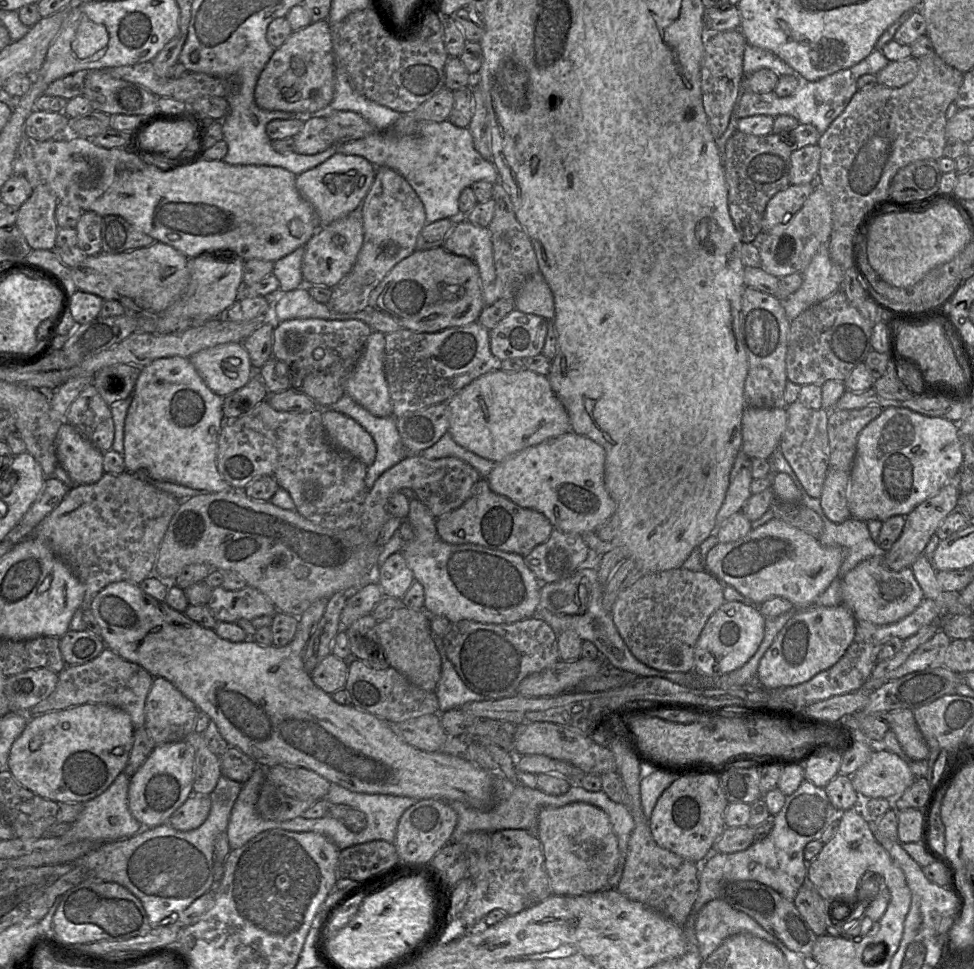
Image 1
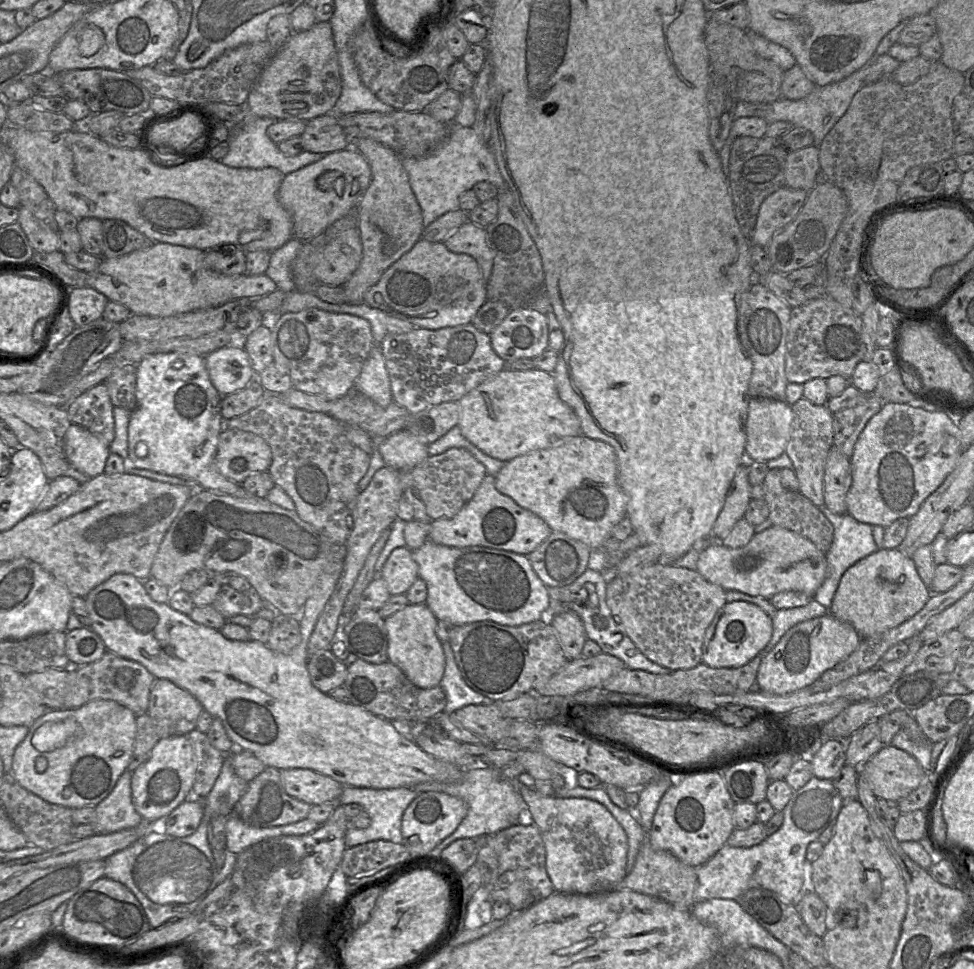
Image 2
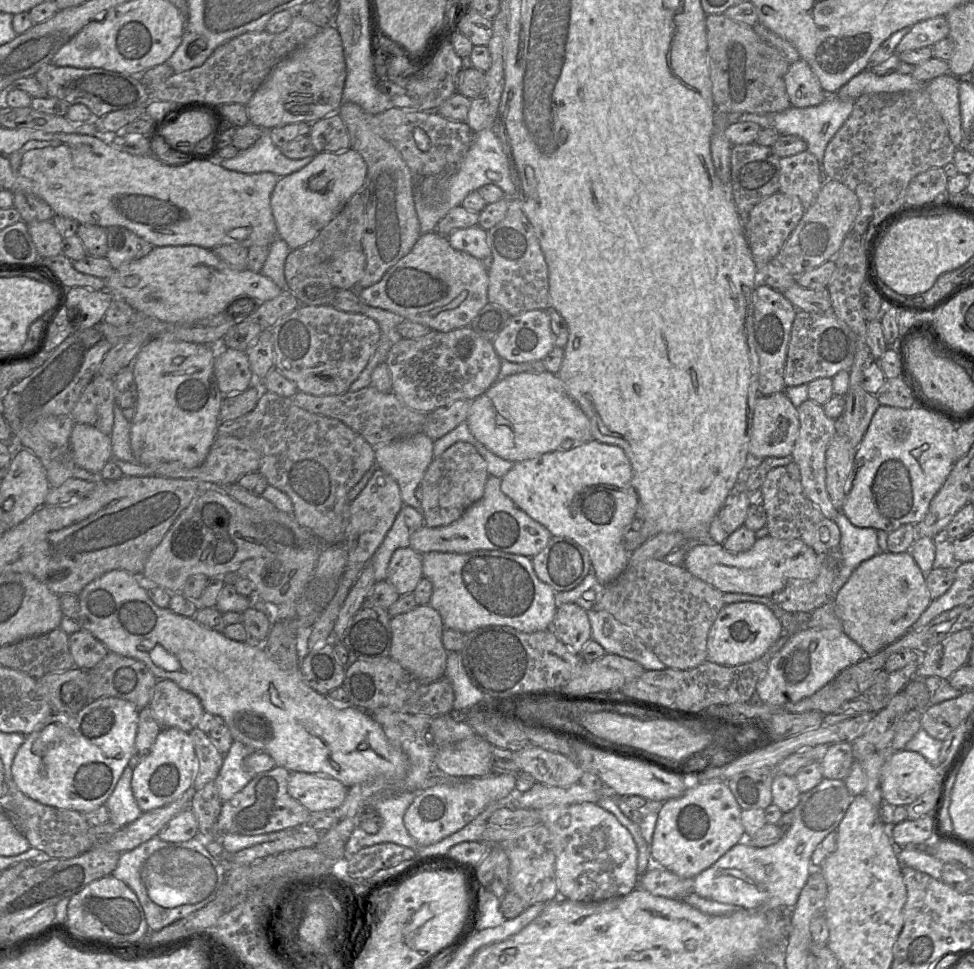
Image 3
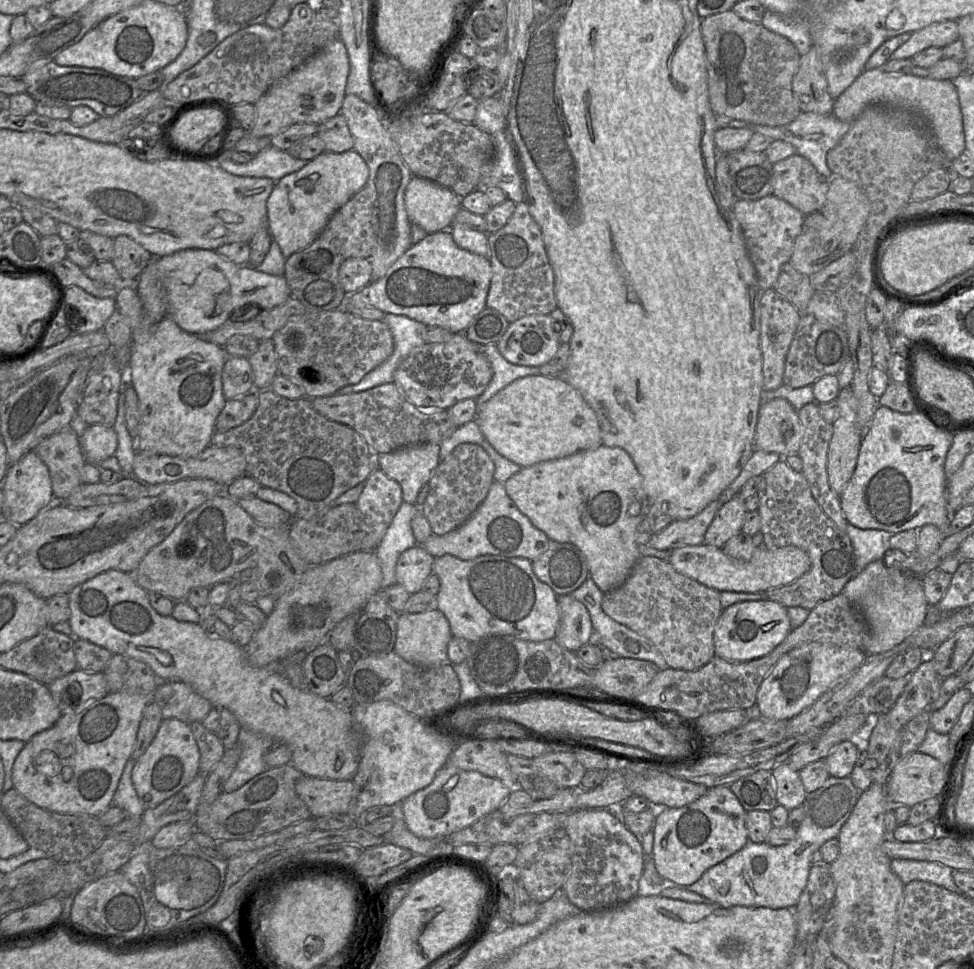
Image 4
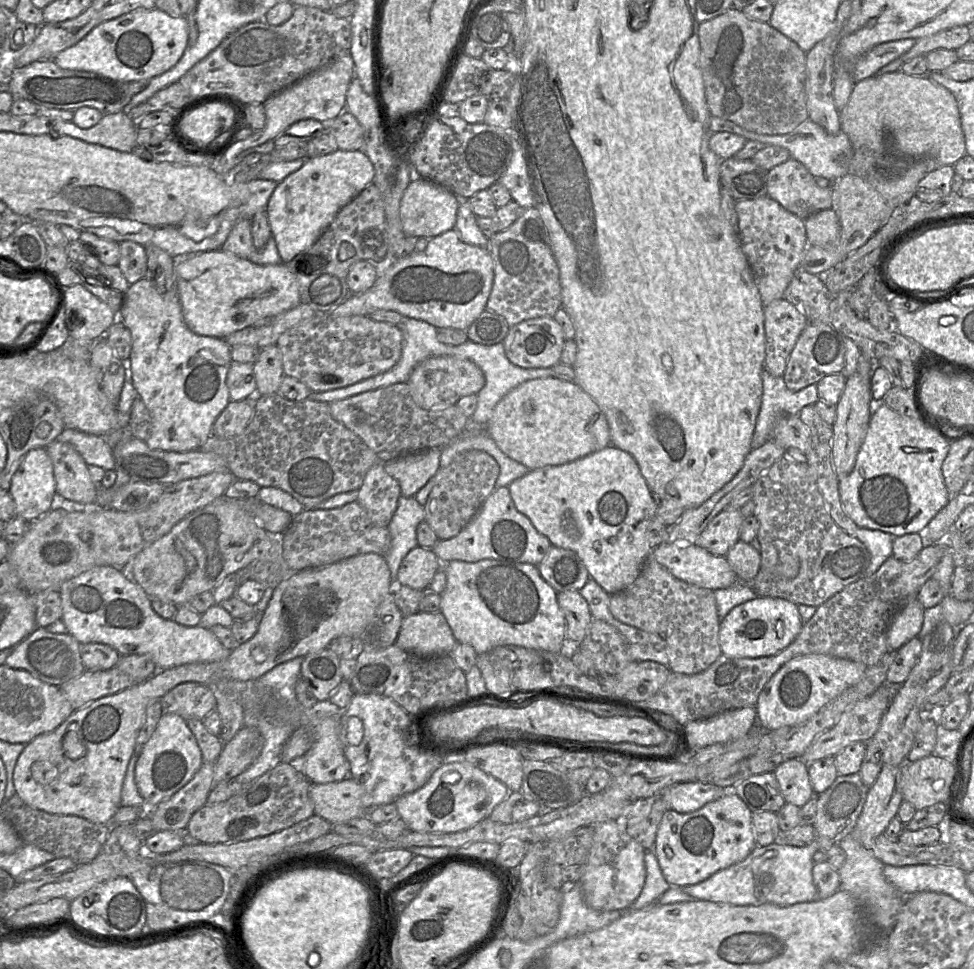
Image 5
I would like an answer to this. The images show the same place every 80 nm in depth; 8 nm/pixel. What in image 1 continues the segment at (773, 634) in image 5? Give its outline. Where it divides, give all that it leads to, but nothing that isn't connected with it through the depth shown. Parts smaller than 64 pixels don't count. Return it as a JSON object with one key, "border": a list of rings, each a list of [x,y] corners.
{"border":[[[725,602],[708,619],[694,649],[694,672],[701,677],[720,677],[743,667],[757,652],[765,634],[765,617],[753,605]]]}

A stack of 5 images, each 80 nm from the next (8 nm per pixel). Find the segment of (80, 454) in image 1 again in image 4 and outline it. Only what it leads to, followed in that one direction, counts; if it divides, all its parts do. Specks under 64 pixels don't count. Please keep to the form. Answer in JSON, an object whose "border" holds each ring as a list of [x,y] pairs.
{"border":[[[82,425],[78,438],[86,463],[93,465],[99,465],[113,456],[118,446],[117,434],[113,427]]]}

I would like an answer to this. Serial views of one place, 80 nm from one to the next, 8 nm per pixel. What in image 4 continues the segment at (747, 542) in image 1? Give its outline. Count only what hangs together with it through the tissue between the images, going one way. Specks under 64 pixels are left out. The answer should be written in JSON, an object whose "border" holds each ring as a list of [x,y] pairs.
{"border":[[[706,544],[690,545],[671,550],[668,563],[676,572],[708,588],[718,592],[736,593],[765,593],[767,590],[789,585],[807,573],[811,567],[807,553],[795,546],[786,546],[777,549],[767,549],[765,546],[757,546],[752,558],[747,562],[743,562],[725,555],[720,548]]]}

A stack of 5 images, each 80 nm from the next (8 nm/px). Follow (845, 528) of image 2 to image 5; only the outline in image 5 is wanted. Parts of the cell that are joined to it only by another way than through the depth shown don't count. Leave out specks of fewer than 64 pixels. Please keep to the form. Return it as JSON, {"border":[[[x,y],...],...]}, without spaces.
{"border":[[[858,528],[854,537],[861,541],[870,553],[870,564],[864,573],[864,577],[870,577],[893,555],[893,540],[897,537],[879,530],[864,528]]]}

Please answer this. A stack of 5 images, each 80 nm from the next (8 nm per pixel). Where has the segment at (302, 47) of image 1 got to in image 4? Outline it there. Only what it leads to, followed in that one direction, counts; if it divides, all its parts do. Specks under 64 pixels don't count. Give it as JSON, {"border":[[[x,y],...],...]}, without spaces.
{"border":[[[335,40],[299,67],[274,82],[254,103],[256,122],[247,133],[271,137],[296,123],[320,125],[340,113],[350,71],[349,57],[342,40]]]}

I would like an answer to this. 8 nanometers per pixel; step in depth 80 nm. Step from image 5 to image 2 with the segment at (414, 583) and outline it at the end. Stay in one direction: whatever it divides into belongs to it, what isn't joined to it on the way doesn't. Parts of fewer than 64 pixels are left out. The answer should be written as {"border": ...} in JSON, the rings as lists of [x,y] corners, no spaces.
{"border":[[[407,547],[394,549],[377,576],[386,582],[391,596],[406,594],[419,578],[412,550]]]}

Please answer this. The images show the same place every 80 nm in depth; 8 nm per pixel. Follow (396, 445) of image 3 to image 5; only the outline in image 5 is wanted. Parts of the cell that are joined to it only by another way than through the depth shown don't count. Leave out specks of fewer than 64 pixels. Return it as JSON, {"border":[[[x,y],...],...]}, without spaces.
{"border":[[[442,448],[408,453],[383,463],[385,471],[398,481],[401,495],[414,497],[440,469]]]}

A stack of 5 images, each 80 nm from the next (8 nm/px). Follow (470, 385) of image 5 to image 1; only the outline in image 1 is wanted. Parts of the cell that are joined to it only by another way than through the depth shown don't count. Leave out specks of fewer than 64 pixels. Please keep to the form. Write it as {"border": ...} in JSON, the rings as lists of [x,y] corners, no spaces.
{"border":[[[477,321],[433,333],[401,328],[385,334],[384,374],[395,418],[446,403],[479,376],[498,369],[501,360],[491,353],[489,330]]]}

